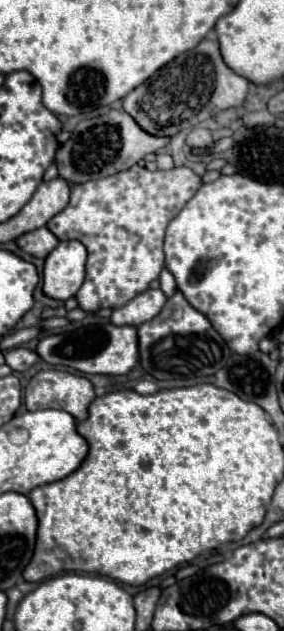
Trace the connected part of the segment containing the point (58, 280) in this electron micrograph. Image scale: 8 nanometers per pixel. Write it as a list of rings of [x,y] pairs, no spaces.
[[[79,241],[59,243],[43,265],[43,293],[51,299],[67,301],[73,297],[85,279],[87,251]]]

